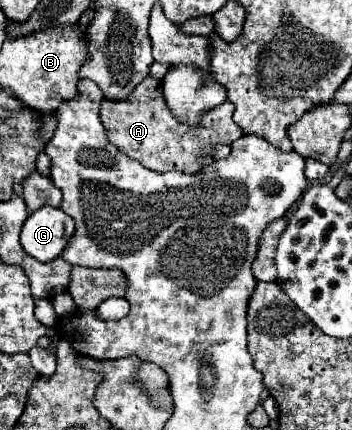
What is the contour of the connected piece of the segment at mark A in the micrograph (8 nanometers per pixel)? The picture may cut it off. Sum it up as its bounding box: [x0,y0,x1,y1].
[101,77,243,173]

